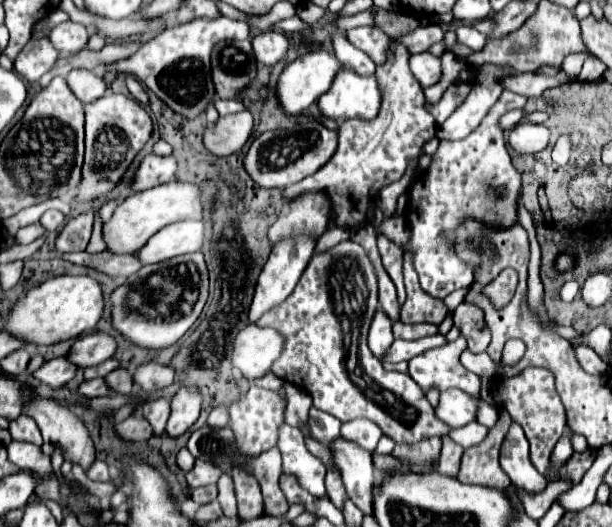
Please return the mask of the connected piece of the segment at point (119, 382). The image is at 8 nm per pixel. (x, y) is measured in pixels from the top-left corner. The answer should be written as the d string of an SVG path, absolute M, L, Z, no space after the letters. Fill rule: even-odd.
M119 367L119 369L115 369L113 373L109 373L107 377L105 377L105 381L109 383L109 387L113 389L113 393L131 393L131 389L133 389L133 375L127 371L127 369L123 369L123 367Z

